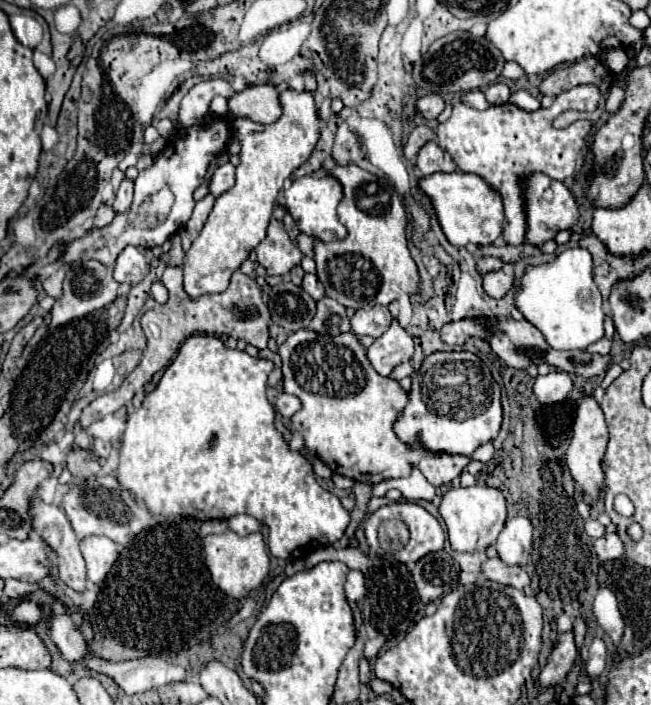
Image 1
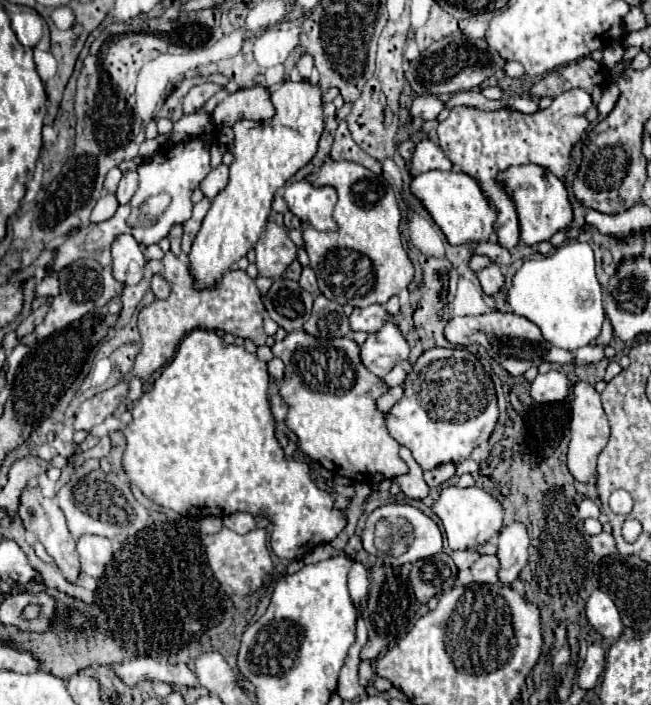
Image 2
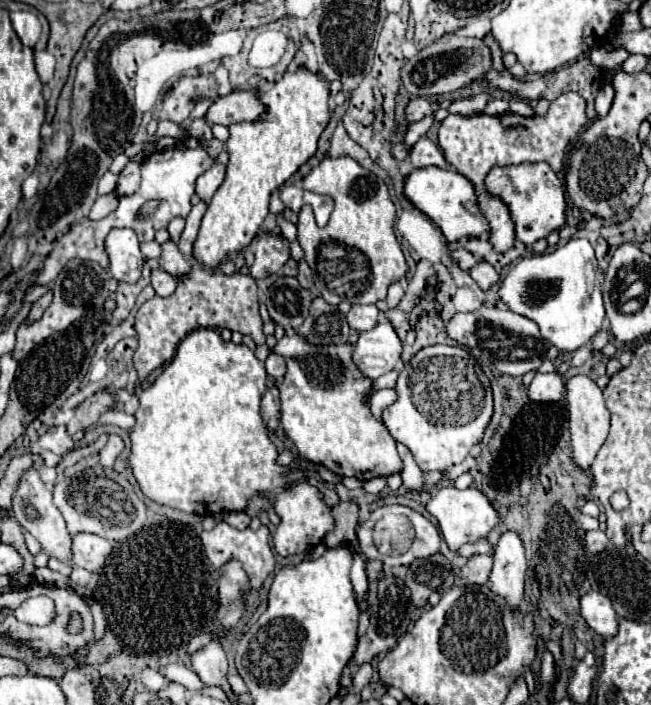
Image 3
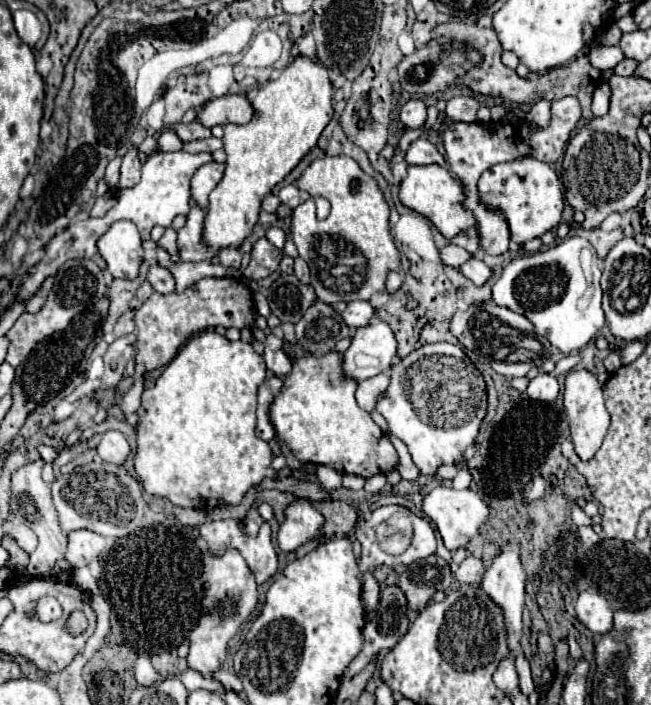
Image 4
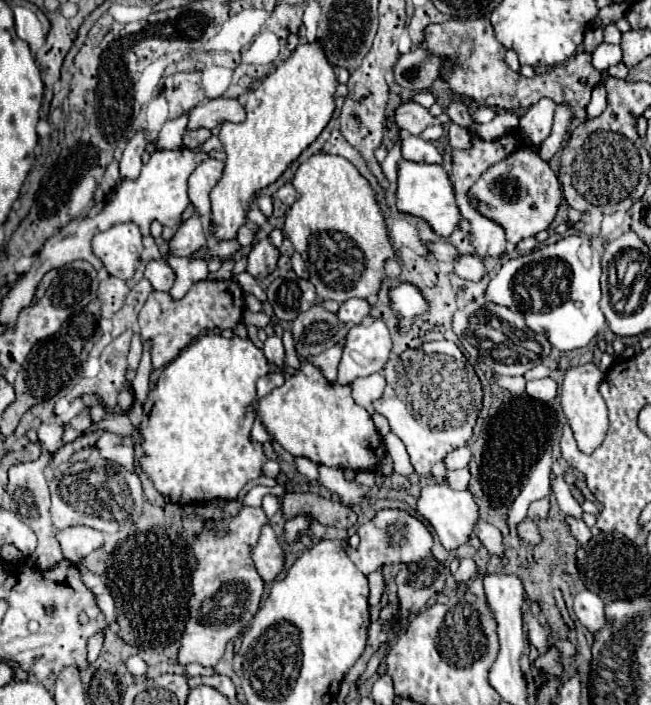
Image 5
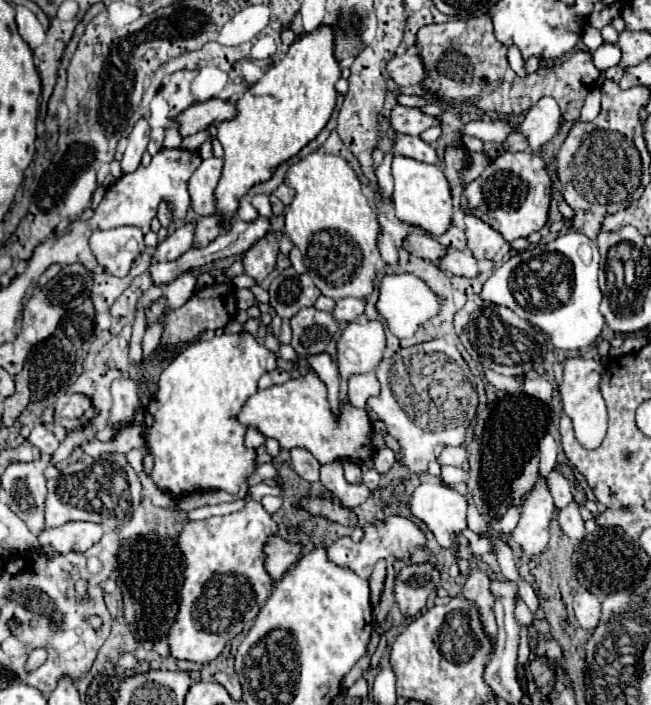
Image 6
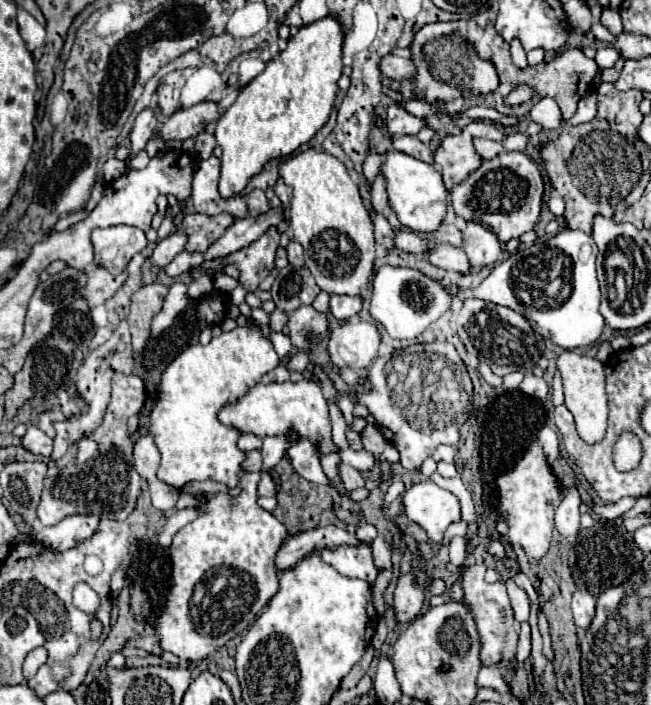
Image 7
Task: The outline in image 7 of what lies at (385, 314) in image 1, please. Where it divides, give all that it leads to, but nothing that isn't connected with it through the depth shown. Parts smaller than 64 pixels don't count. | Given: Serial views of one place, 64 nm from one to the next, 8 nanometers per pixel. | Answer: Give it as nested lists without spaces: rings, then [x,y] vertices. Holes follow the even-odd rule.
[[[338,294],[330,296],[330,312],[336,320],[348,320],[356,316],[360,308],[362,308],[360,296],[338,296]]]

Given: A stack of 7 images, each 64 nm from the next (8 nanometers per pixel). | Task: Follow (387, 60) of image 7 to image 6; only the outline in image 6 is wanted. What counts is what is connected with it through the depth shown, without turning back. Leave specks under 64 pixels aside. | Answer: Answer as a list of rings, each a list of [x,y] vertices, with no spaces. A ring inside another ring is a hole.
[[[408,52],[404,56],[394,56],[388,64],[386,70],[390,74],[390,78],[394,78],[394,82],[398,86],[414,86],[414,84],[422,84],[424,80],[424,66],[422,60],[418,56],[418,52]]]

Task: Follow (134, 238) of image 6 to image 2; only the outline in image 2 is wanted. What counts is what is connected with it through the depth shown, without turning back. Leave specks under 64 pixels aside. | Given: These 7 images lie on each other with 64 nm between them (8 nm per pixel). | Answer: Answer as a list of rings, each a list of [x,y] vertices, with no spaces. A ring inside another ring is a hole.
[[[120,234],[112,242],[112,274],[122,284],[138,284],[142,280],[146,258],[132,234]]]

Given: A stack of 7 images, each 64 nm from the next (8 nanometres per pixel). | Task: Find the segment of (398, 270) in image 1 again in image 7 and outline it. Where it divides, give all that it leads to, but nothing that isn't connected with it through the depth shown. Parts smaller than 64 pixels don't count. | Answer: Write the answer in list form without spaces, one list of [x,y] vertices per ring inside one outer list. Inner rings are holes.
[[[308,148],[284,160],[278,172],[284,184],[294,190],[290,226],[294,240],[304,248],[304,262],[316,284],[328,294],[358,296],[374,272],[374,226],[346,166],[322,150]]]

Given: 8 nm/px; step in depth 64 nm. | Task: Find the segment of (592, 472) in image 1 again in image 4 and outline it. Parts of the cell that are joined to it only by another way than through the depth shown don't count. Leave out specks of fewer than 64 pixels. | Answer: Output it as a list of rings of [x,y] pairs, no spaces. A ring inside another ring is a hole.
[[[572,370],[564,382],[564,410],[570,422],[570,434],[574,440],[574,448],[582,460],[590,460],[596,450],[602,446],[602,440],[610,426],[610,414],[604,406],[602,398],[602,384],[590,370]]]

